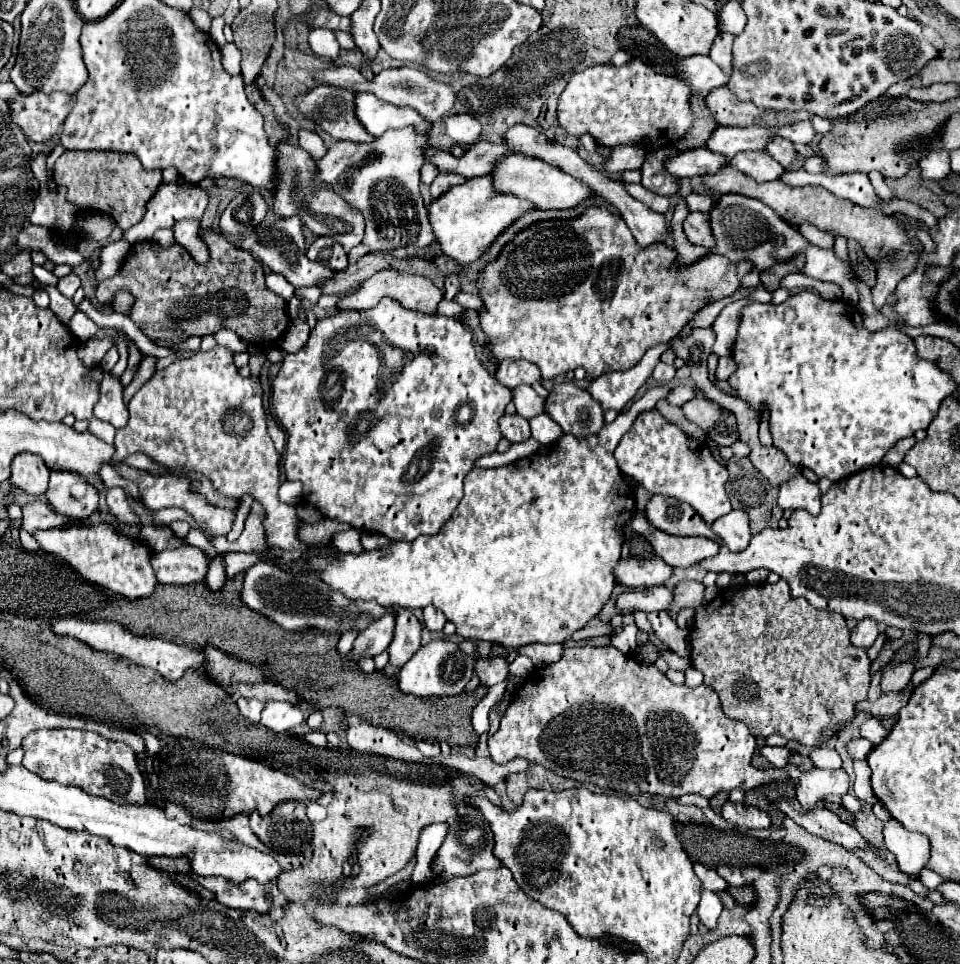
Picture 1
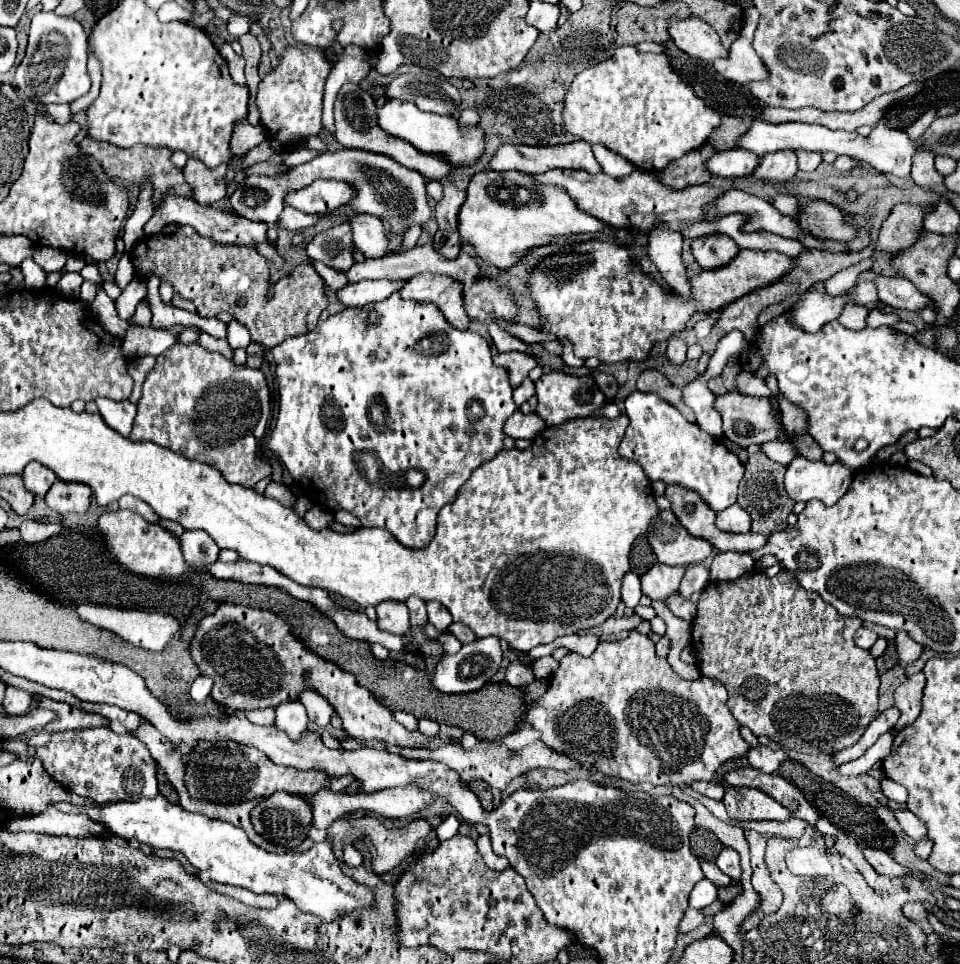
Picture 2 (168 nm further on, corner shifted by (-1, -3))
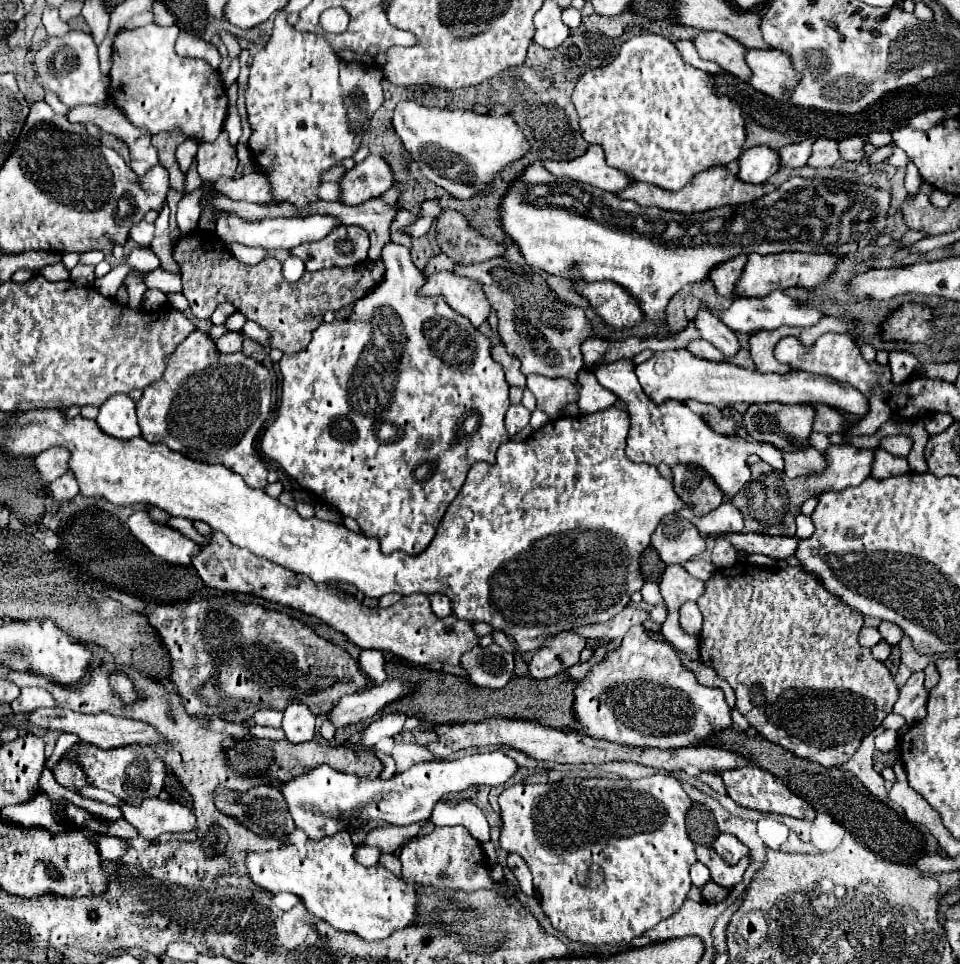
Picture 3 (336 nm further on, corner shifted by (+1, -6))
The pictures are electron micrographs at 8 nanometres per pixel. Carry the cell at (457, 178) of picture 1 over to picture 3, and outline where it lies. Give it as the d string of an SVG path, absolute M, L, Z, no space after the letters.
M444 210L436 218L436 242L456 264L484 262L504 252L494 240L486 240L478 232L472 232L466 218L456 210Z

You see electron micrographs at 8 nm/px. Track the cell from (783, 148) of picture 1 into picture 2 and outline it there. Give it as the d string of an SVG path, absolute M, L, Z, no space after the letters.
M796 151L796 155L798 155L798 167L800 167L800 171L814 171L822 163L822 153Z

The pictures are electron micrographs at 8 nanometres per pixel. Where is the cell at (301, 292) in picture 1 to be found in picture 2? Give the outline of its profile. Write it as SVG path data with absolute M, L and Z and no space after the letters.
M380 279L380 281L358 281L338 291L340 301L346 307L364 307L368 303L388 299L396 289L402 289L407 280Z

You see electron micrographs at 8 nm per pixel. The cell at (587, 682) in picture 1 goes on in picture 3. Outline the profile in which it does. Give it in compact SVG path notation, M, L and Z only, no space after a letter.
M632 626L622 638L620 648L608 652L600 664L596 664L582 680L576 682L572 714L576 726L570 730L580 730L580 734L590 734L596 740L608 740L620 746L632 748L688 748L704 744L716 730L732 726L730 708L724 700L720 688L706 688L696 682L694 674L688 672L674 648L668 642L658 642L648 636L644 626Z

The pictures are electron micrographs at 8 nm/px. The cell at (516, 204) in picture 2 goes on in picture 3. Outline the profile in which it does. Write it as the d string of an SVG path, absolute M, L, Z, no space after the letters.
M534 162L530 166L524 168L524 172L510 184L508 192L502 196L502 202L498 206L498 222L500 222L500 228L502 232L518 246L524 262L532 268L540 268L548 274L564 274L566 270L572 270L576 266L574 272L570 272L570 280L578 280L578 278L584 278L586 282L614 282L614 284L620 284L624 286L624 290L628 290L634 298L638 298L642 302L642 310L644 314L648 316L648 320L658 328L660 324L666 324L666 306L670 302L670 298L684 286L692 284L692 282L698 282L698 280L704 280L710 270L720 264L720 262L726 262L738 254L752 254L752 252L758 252L758 254L776 254L776 252L826 252L826 254L838 254L838 256L854 256L858 254L862 248L866 248L872 240L876 240L880 234L884 234L888 222L886 222L886 216L890 214L890 194L884 192L884 190L878 190L878 188L870 188L870 186L860 186L860 184L850 184L850 182L840 182L840 180L812 180L812 178L790 178L786 180L778 190L774 190L772 194L766 194L754 202L748 202L748 204L738 204L738 206L724 206L724 208L716 208L716 210L708 210L704 214L678 214L678 212L664 212L664 210L658 210L658 208L640 208L638 204L634 202L624 202L624 200L618 200L616 194L612 192L606 192L606 190L600 190L600 188L592 188L588 184L582 184L582 182L574 182L570 178L556 178L552 176L550 172L546 172L542 168L540 162Z

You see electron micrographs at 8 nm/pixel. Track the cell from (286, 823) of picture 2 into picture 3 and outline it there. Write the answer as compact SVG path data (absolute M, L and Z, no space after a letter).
M264 784L264 786L252 788L248 794L236 794L236 792L230 792L230 790L220 788L220 790L216 790L214 802L216 802L216 808L222 814L228 814L228 816L238 818L250 832L254 832L258 836L286 840L288 834L292 834L296 830L296 826L292 822L292 816L288 814L288 806L284 802L284 796L280 794L280 790L276 786Z

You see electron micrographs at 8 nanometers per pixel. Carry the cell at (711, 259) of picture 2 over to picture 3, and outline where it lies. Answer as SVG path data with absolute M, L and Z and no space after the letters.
M740 254L736 258L730 258L728 262L722 262L720 266L716 266L716 270L712 270L710 280L720 296L734 300L736 292L732 292L732 290L734 290L736 280L740 278L744 264L746 264L746 254Z

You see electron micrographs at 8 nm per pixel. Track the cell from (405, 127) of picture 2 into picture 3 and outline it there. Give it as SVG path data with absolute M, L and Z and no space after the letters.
M402 100L396 104L392 124L422 176L448 190L454 198L472 198L482 192L492 174L526 154L530 148L510 116L478 116L472 110L442 110L422 106L414 100Z

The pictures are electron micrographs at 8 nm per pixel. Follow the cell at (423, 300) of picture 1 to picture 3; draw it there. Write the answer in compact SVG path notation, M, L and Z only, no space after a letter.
M436 272L426 278L426 284L420 288L424 296L442 296L452 310L462 314L472 322L472 326L480 326L486 322L490 310L484 298L482 286L464 276L456 276L452 272Z

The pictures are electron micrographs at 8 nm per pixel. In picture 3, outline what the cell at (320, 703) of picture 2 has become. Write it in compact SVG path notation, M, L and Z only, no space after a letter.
M392 680L392 682L384 682L380 686L374 686L372 690L360 692L360 694L350 694L344 696L330 712L328 712L328 720L336 726L348 726L348 724L356 724L360 720L372 718L376 712L380 712L388 702L402 698L404 694L408 694L412 688L402 682L402 680Z

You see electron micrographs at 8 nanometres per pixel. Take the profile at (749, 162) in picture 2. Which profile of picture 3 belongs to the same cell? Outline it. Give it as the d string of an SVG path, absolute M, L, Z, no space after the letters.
M768 146L748 148L738 158L738 178L748 184L762 184L778 170L778 152L770 150Z

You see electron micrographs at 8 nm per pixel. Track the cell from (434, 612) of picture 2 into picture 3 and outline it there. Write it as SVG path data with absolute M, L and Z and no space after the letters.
M432 594L430 596L430 604L432 604L432 610L438 618L446 618L452 614L450 610L450 600L444 596L444 594Z

